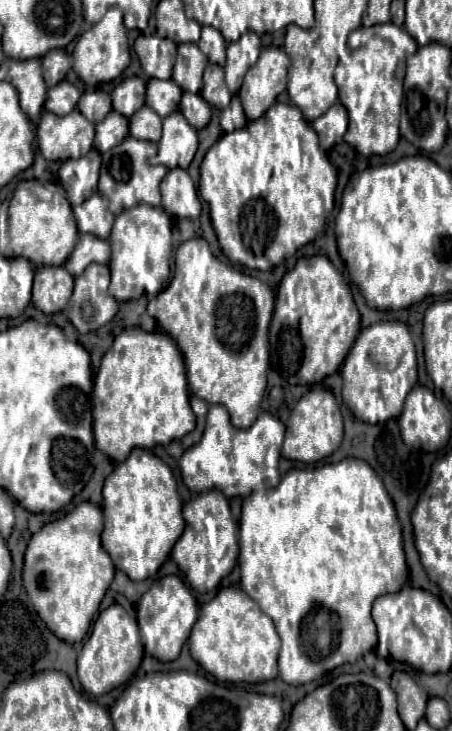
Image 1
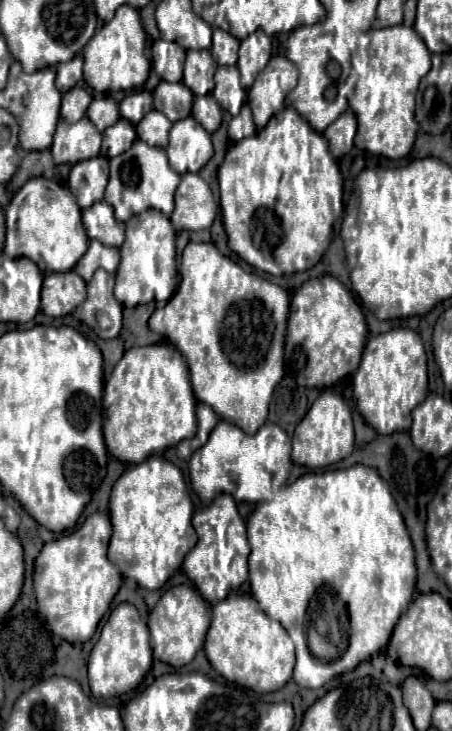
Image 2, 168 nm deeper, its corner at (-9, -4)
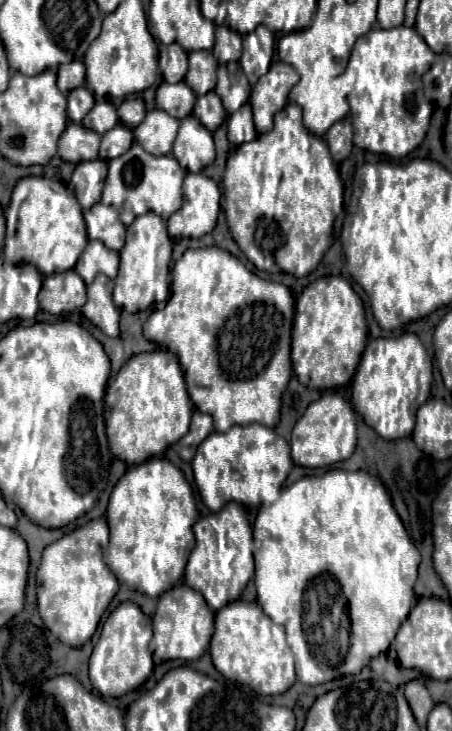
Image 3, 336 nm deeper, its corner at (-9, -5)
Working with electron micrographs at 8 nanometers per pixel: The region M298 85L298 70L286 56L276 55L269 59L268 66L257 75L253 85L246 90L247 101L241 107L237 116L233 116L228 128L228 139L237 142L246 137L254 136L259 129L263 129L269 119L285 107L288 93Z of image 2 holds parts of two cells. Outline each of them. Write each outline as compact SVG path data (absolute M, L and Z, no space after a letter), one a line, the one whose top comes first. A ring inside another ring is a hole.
M276 55L246 90L247 101L257 130L285 107L288 93L298 85L298 70L286 56Z
M245 103L238 115L233 116L229 123L228 139L231 143L237 142L246 137L254 136L257 131L249 104Z

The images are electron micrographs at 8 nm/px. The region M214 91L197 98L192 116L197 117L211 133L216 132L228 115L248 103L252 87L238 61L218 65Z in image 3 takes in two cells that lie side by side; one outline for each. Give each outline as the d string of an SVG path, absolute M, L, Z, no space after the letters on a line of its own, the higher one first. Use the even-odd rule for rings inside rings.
M238 61L218 65L216 75L214 92L221 97L228 115L234 114L242 104L248 103L252 87Z
M214 91L197 98L192 116L197 117L211 133L216 132L217 128L228 119L228 113L224 108L221 97Z

